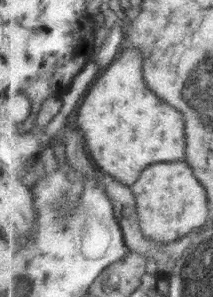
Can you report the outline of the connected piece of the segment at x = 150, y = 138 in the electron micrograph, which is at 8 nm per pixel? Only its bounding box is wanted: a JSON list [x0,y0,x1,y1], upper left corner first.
[80,47,186,185]

